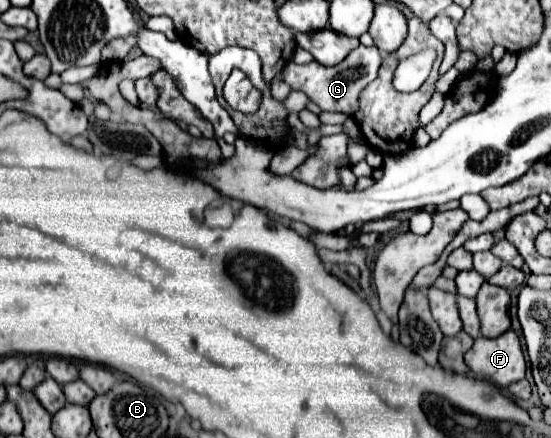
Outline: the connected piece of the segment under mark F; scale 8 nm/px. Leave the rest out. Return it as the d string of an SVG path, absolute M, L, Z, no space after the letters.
M512 329L496 339L478 337L472 349L466 351L464 361L470 371L492 381L498 387L508 387L510 383L524 379L526 373L520 341Z

